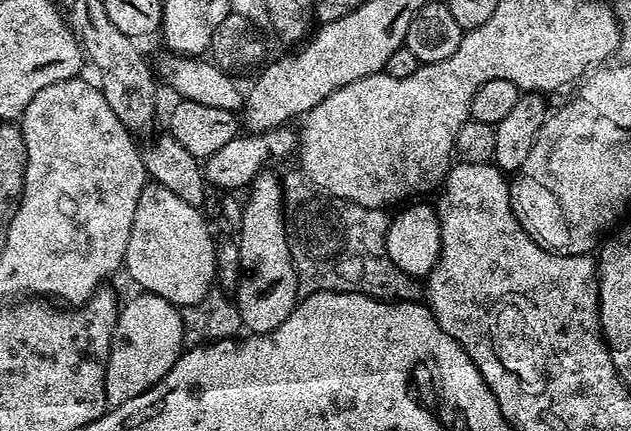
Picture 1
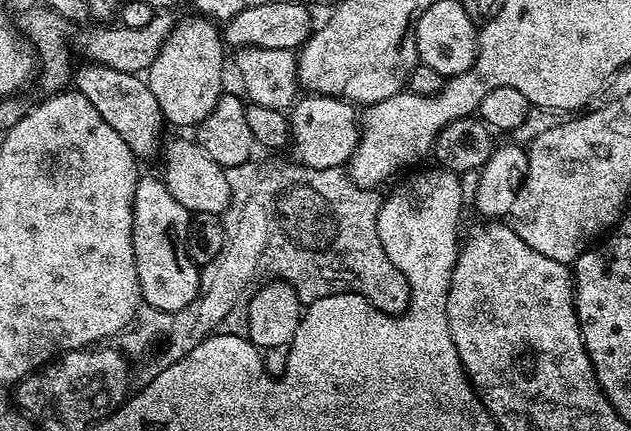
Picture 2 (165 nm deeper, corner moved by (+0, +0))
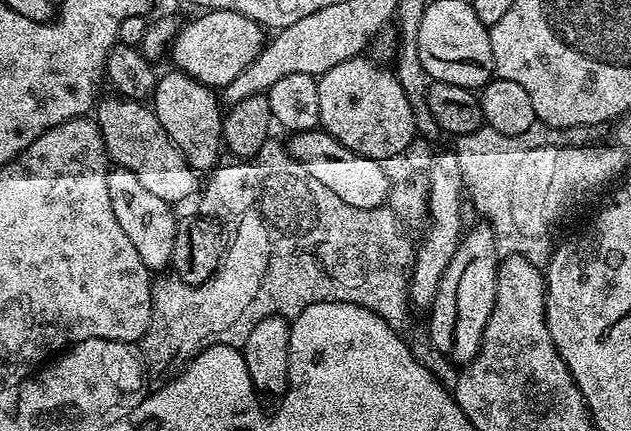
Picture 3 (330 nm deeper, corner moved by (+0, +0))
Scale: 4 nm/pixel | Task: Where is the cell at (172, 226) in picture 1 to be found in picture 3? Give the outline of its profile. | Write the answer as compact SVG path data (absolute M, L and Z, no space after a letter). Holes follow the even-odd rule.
M113 167L106 178L106 190L110 193L110 206L114 206L114 218L118 218L118 226L130 238L134 250L138 250L138 258L148 268L149 273L157 274L171 265L171 254L174 251L174 240L178 216L175 216L173 205L162 202L150 194L150 190L138 183L138 178L130 174L130 170Z

